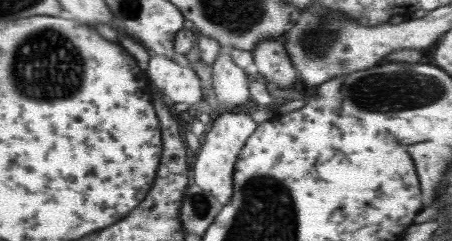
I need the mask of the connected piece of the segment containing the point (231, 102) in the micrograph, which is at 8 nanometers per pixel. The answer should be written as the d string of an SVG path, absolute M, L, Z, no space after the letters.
M222 48L212 64L212 85L221 104L219 108L231 111L231 108L237 108L247 102L250 88L245 69L236 65L227 51L228 48Z

